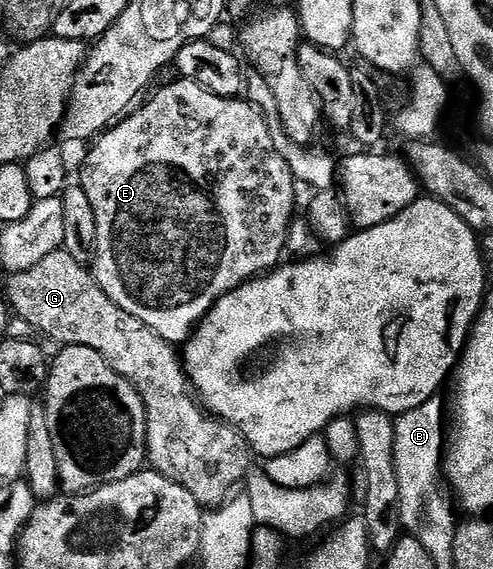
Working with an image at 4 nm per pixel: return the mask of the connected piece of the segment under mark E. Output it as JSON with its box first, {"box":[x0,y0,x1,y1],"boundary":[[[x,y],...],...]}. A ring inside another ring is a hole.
{"box":[82,78,298,346],"boundary":[[[176,78],[173,84],[166,85],[153,100],[147,100],[145,99],[135,111],[125,115],[123,119],[107,129],[91,145],[93,148],[89,150],[88,157],[84,160],[82,186],[86,190],[86,198],[90,198],[90,206],[94,206],[94,218],[98,222],[94,275],[98,286],[102,286],[104,293],[115,304],[122,306],[126,314],[134,314],[134,318],[146,322],[150,330],[166,338],[173,346],[183,346],[192,339],[192,333],[196,331],[200,321],[227,292],[233,292],[235,288],[241,288],[249,280],[263,276],[265,272],[271,272],[285,259],[283,256],[286,256],[288,247],[288,232],[297,215],[298,183],[286,159],[282,158],[282,154],[274,146],[266,118],[260,109],[249,103],[247,99],[220,97],[208,88],[204,88],[196,80]]]}

